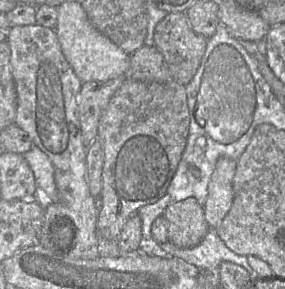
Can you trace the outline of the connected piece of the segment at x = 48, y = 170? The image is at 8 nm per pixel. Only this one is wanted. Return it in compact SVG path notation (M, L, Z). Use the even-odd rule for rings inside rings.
M33 146L22 156L35 177L39 191L36 199L39 199L41 203L56 202L58 200L58 192L54 179L54 167L49 157L37 146Z

